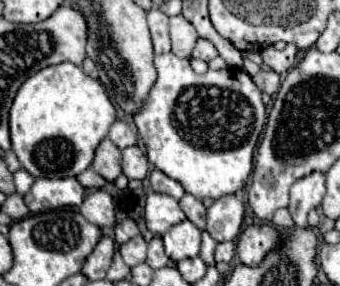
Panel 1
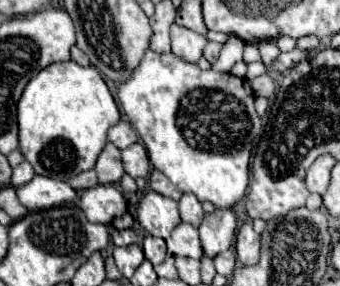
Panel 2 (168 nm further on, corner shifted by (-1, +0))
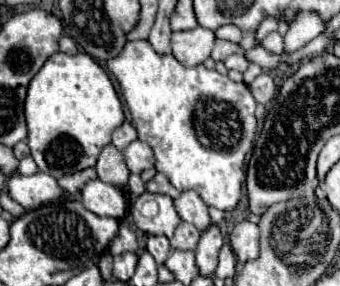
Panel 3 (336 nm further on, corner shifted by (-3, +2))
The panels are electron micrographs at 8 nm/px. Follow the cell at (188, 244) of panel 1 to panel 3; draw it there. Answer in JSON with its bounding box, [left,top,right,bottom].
[171,221,201,251]

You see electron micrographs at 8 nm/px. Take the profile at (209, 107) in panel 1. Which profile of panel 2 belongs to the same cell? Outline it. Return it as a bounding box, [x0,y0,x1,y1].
[119,51,263,207]

